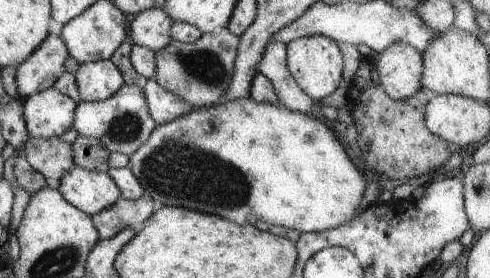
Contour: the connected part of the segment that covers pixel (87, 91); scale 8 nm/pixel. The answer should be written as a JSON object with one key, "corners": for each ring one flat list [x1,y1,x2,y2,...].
{"corners":[[111,59,80,64,76,85,82,101,102,101,125,84,121,71]]}

